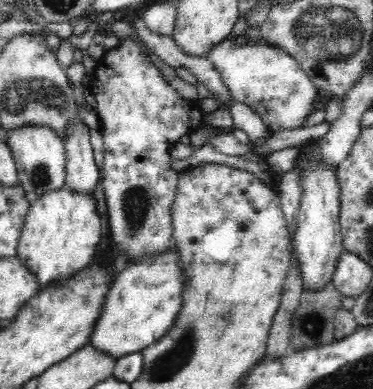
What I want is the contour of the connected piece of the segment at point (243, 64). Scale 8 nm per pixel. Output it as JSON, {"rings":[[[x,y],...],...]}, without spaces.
{"rings":[[[222,41],[208,51],[208,60],[220,73],[223,84],[237,102],[247,104],[268,127],[269,132],[281,129],[301,127],[305,117],[313,111],[313,101],[321,97],[317,95],[314,83],[308,74],[303,73],[302,66],[287,52],[278,46],[267,43],[247,43],[239,47],[231,41]]]}

